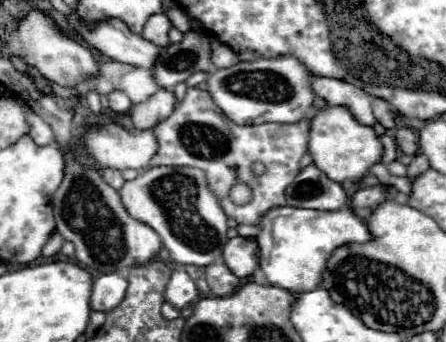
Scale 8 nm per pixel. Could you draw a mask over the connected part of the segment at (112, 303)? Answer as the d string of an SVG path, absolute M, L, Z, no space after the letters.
M121 273L99 275L91 287L89 307L93 311L105 311L107 313L121 303L125 291L127 291L127 279Z

